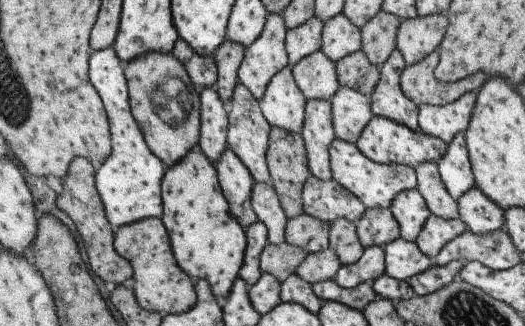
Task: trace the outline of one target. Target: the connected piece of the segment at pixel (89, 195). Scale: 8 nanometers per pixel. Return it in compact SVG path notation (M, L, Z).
M73 158L63 178L63 191L57 196L56 204L62 212L66 212L74 221L78 234L82 238L82 244L86 248L91 269L104 282L122 285L122 282L133 277L133 266L114 248L112 227L95 185L95 169L96 166L87 158Z

